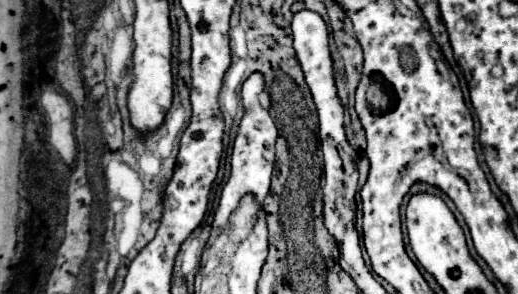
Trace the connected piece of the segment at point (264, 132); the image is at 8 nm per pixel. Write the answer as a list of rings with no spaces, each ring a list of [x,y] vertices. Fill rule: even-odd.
[[[251,76],[243,84],[243,108],[245,116],[239,124],[239,132],[233,144],[233,154],[231,154],[231,176],[227,184],[223,186],[221,200],[215,212],[213,226],[225,226],[229,214],[237,208],[239,200],[245,194],[253,194],[259,202],[264,202],[267,192],[269,192],[269,182],[271,182],[272,172],[275,163],[275,144],[277,139],[277,128],[269,116],[269,112],[259,104],[259,94],[263,92],[263,76]]]

